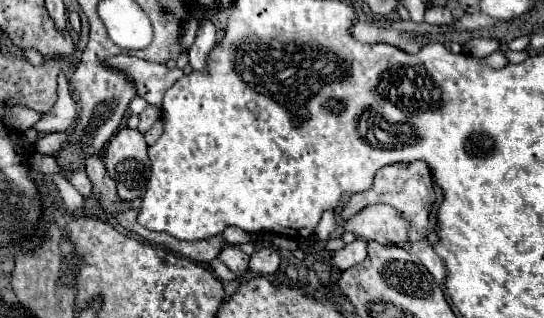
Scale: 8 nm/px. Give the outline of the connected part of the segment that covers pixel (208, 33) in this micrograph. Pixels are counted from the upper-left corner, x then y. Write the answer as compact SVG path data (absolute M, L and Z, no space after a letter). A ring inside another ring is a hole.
M209 19L199 21L195 43L189 49L189 63L191 63L193 71L205 71L205 61L215 45L215 41L217 41L217 37L215 37L213 21L209 21Z

